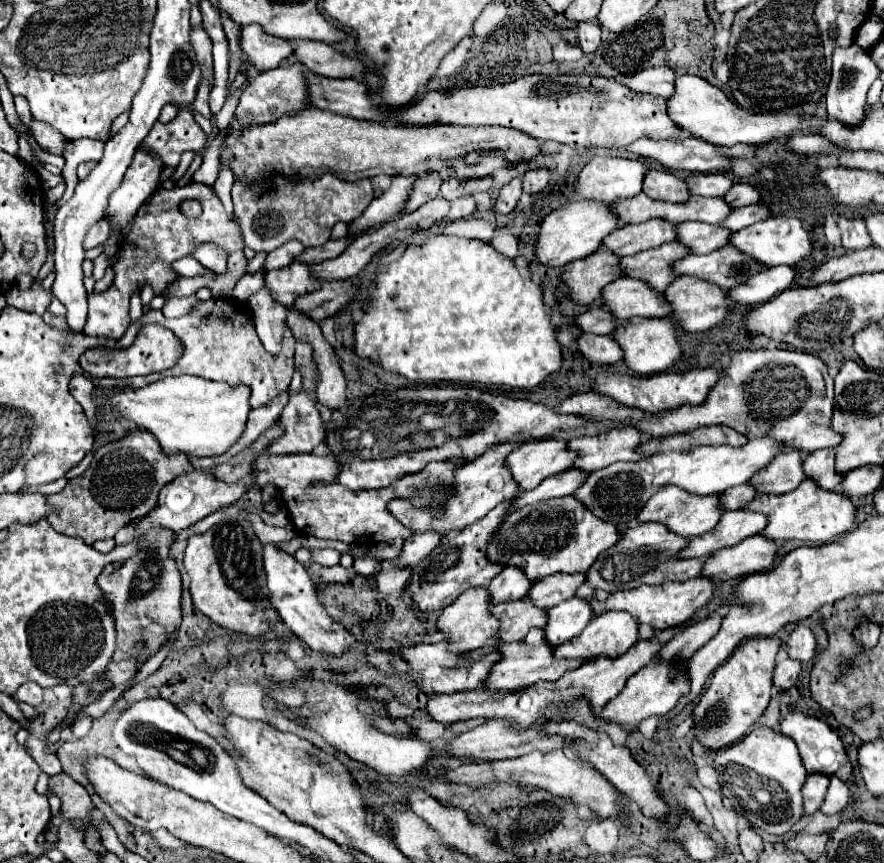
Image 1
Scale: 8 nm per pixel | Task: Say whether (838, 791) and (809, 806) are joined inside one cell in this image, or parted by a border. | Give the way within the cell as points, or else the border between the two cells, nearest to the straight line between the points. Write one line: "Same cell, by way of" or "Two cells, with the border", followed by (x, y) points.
Two cells, with the border (820, 810), (820, 807), (822, 806), (822, 803), (824, 803), (824, 799), (826, 798), (828, 787), (830, 786), (830, 776)

